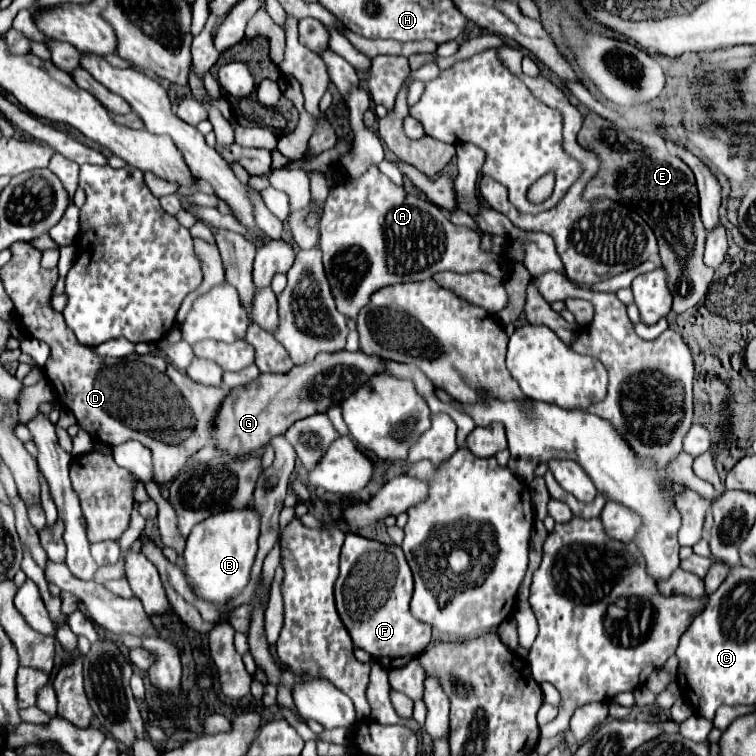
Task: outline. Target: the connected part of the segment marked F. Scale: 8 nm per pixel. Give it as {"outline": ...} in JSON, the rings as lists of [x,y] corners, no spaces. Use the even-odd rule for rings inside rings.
{"outline":[[[348,533],[342,547],[342,555],[340,555],[340,577],[336,579],[336,609],[354,641],[354,647],[370,653],[372,659],[380,663],[384,669],[404,667],[404,663],[410,663],[420,653],[424,653],[424,649],[430,643],[432,627],[428,627],[428,623],[420,623],[418,619],[410,615],[408,611],[410,597],[412,597],[412,571],[406,563],[402,549],[398,545],[384,545],[384,543]]]}

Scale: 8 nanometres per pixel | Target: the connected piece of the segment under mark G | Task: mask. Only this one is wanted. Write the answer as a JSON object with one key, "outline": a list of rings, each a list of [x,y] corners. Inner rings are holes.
{"outline":[[[364,351],[320,353],[316,359],[292,367],[288,373],[262,373],[252,383],[228,393],[220,417],[216,417],[216,447],[236,457],[252,453],[264,447],[272,437],[282,435],[292,423],[340,405],[360,389],[362,383],[380,373],[386,373],[386,361],[378,355],[366,355]]]}

